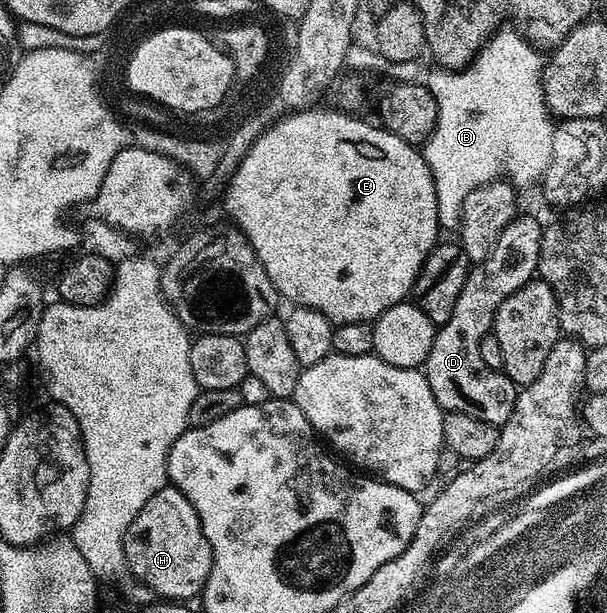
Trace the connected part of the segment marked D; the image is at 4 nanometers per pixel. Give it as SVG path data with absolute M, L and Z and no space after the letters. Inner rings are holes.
M523 214L512 223L505 225L504 231L497 237L492 252L484 260L472 266L469 277L465 281L465 289L461 289L461 297L457 297L457 305L453 305L453 317L449 317L449 321L445 321L436 330L435 340L429 349L429 357L425 364L425 374L429 389L444 412L469 413L469 417L481 417L481 421L489 421L496 425L509 421L515 408L517 384L502 371L494 371L489 369L489 365L485 365L485 360L481 358L481 337L492 334L495 326L495 311L501 309L501 301L505 301L505 297L517 293L517 289L521 289L536 278L543 229L542 222L538 223L533 216Z

